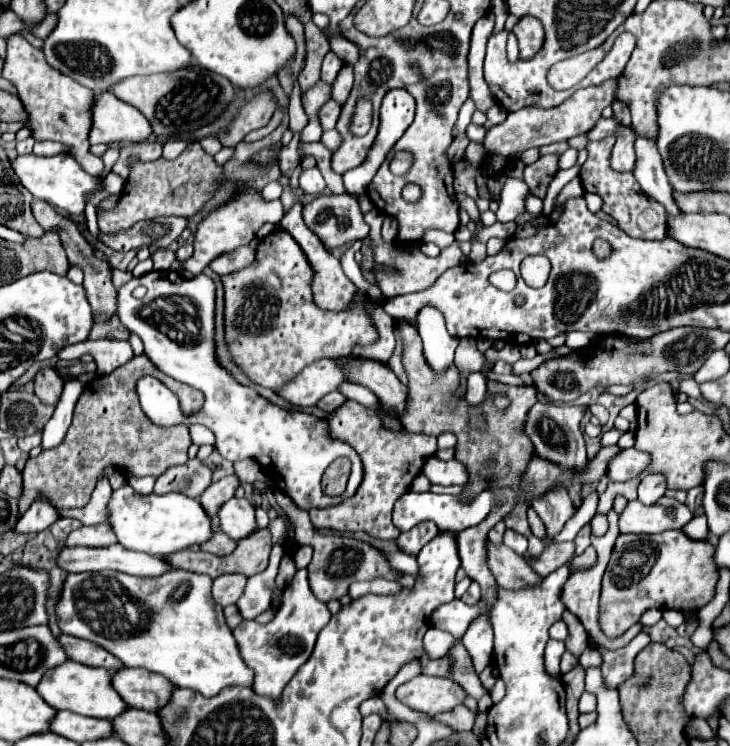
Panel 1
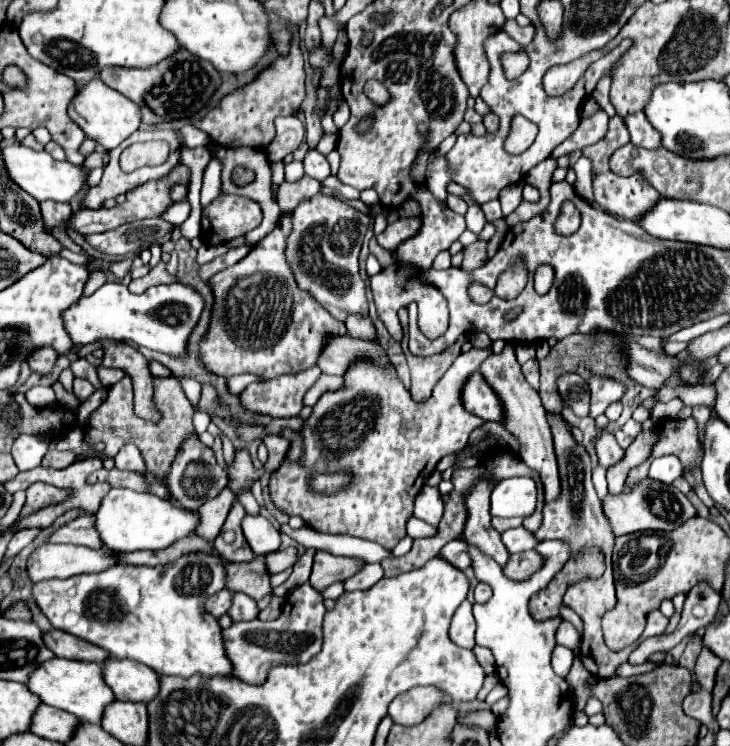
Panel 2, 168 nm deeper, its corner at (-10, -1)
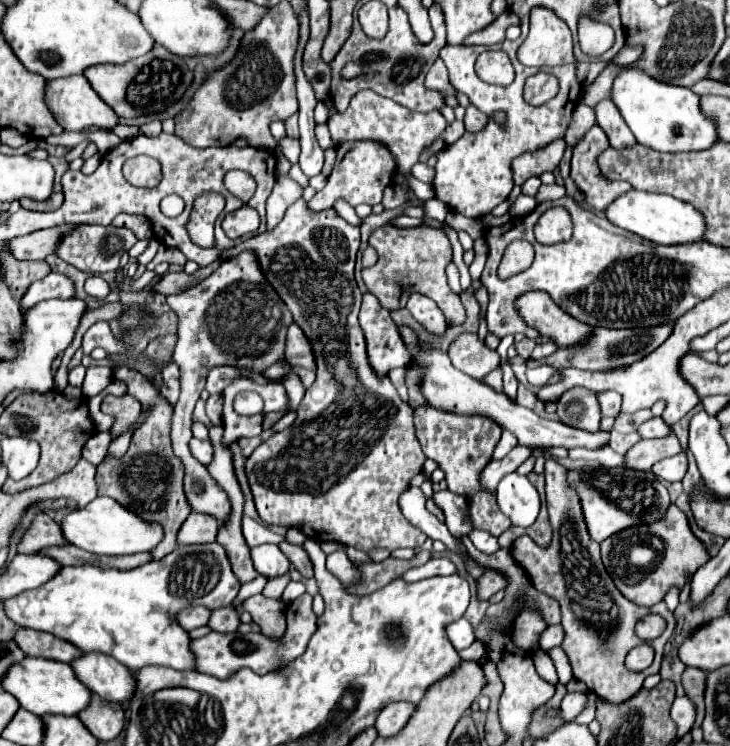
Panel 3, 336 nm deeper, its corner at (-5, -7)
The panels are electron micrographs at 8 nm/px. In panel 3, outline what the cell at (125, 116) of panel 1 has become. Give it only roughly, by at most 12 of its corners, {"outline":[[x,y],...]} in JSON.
{"outline":[[81,74],[47,80],[45,104],[63,130],[119,122]]}

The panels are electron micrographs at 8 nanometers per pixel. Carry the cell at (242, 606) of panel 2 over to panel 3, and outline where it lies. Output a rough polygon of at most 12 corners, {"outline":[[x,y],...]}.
{"outline":[[233,606],[211,612],[207,626],[215,632],[235,632],[239,612]]}

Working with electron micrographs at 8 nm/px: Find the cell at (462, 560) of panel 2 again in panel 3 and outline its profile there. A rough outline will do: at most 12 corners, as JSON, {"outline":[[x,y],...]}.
{"outline":[[435,556],[427,564],[407,570],[401,580],[419,582],[431,576],[455,572],[447,556]]}

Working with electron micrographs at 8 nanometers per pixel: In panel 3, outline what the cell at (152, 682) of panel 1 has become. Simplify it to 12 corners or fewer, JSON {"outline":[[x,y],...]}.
{"outline":[[113,656],[71,662],[81,684],[107,702],[129,700],[133,674]]}

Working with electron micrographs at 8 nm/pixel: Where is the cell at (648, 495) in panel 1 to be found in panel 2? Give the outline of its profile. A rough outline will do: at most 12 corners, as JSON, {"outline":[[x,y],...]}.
{"outline":[[660,456],[650,466],[650,480],[672,484],[682,476],[676,456]]}

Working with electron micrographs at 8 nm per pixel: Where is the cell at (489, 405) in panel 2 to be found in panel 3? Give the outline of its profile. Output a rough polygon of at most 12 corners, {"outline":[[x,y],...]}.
{"outline":[[399,326],[429,404],[491,416],[529,448],[599,448],[609,432],[539,418]]}

